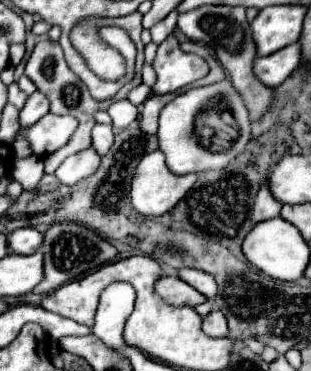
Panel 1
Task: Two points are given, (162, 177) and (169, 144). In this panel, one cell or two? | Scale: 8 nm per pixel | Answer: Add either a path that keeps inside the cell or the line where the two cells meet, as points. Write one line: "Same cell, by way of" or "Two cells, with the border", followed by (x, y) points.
Two cells, with the border (158, 150), (161, 150), (165, 154), (166, 164), (167, 167), (171, 170), (171, 173), (174, 173), (178, 176), (188, 175), (189, 173), (197, 174)

